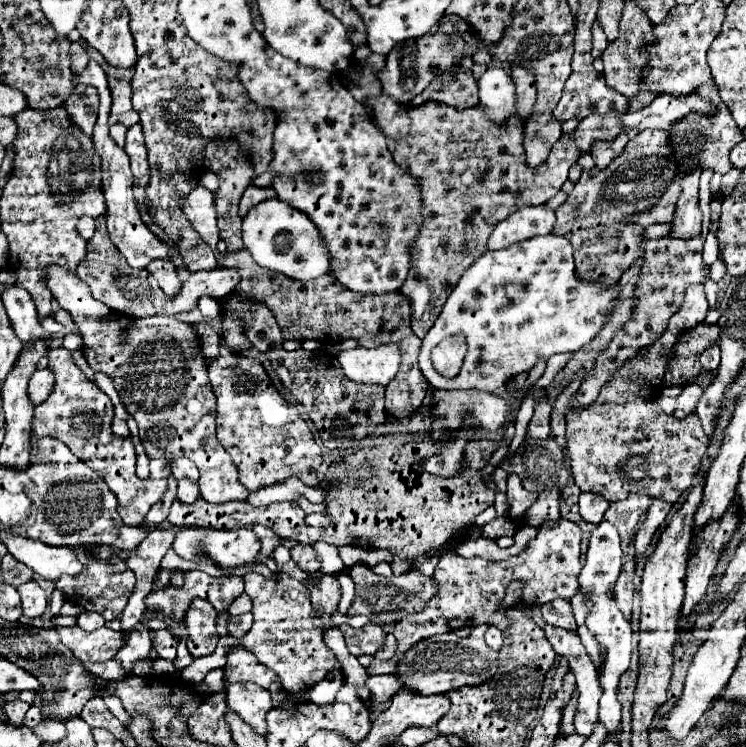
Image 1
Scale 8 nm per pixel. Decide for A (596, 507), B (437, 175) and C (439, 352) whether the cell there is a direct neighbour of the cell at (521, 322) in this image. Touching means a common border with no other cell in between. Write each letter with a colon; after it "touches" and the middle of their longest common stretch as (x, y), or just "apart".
A: apart
B: touches (451, 291)
C: touches (463, 357)

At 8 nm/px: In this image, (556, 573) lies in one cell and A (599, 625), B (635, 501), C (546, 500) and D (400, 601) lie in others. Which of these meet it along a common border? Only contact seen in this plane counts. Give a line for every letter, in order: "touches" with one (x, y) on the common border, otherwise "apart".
A: touches (579, 573)
B: apart
C: touches (549, 520)
D: touches (428, 600)

